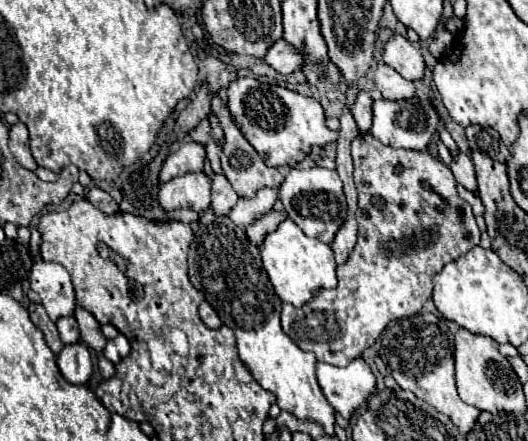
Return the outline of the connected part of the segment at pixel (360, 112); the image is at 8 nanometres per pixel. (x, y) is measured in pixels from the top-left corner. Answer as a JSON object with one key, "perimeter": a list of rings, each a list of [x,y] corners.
{"perimeter":[[[366,90],[358,92],[358,98],[352,106],[352,116],[362,132],[368,132],[372,126],[372,96]]]}

